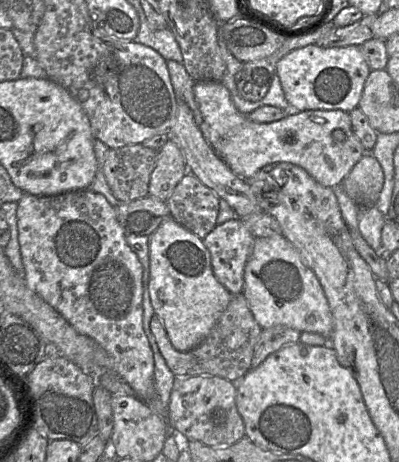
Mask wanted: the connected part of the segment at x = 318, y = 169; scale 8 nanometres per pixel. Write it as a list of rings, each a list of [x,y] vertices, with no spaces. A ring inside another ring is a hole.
[[[197,81],[193,94],[203,117],[200,131],[215,155],[220,158],[237,176],[250,179],[261,168],[272,163],[290,163],[303,168],[315,181],[324,187],[341,185],[354,165],[363,157],[366,150],[354,135],[349,113],[341,110],[291,111],[285,118],[271,123],[256,123],[247,115],[241,114],[234,106],[227,88],[217,81]],[[339,129],[345,134],[345,140],[333,138],[333,131]]]

